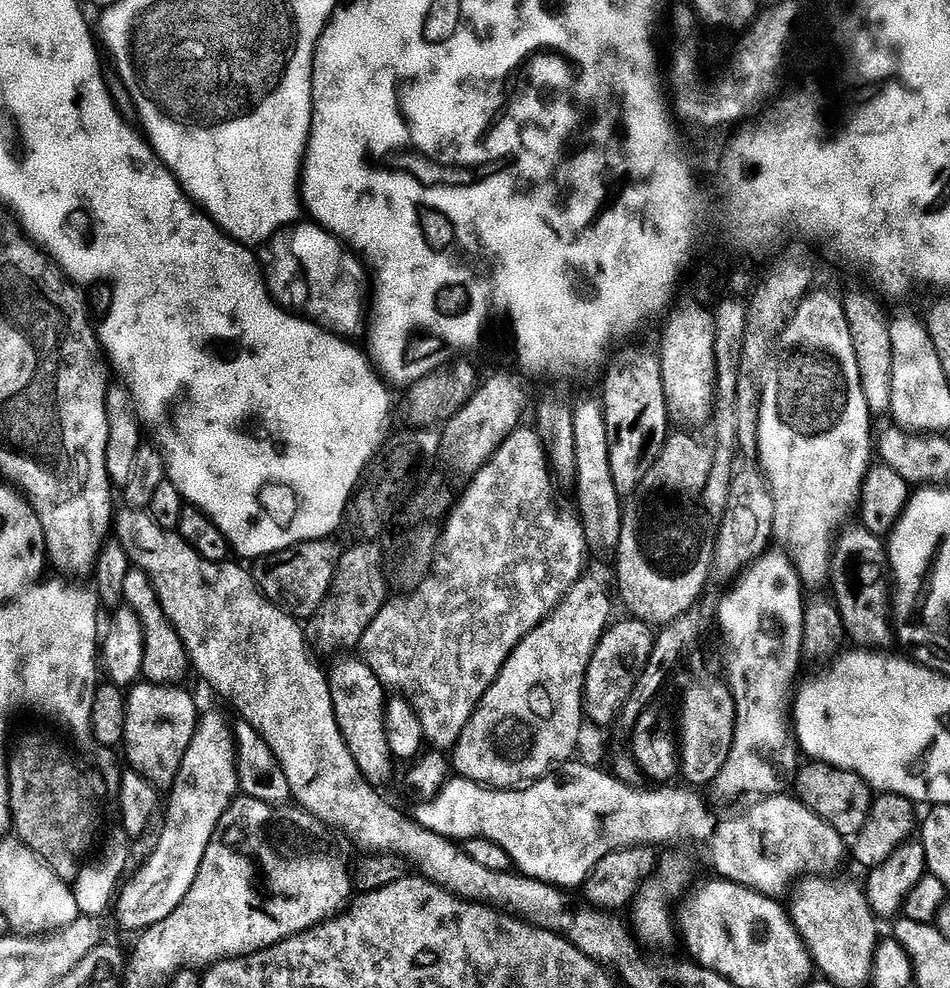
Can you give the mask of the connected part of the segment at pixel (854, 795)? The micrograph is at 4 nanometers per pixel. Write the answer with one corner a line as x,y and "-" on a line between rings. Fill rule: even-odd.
819,762
805,763
796,773
794,792
801,803
842,837
859,837
869,827
874,812
874,790
850,770

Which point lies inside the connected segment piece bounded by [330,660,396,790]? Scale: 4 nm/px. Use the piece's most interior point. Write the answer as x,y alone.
360,713

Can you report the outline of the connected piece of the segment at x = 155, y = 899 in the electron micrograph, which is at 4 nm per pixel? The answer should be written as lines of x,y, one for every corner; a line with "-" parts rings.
207,711
199,719
195,736
184,755
175,786
168,796
170,802
160,838
145,866
135,874
130,883
126,882
121,887
117,895
114,912
116,910
116,918
124,930
143,932
164,921
177,909
198,876
198,869
202,859
205,858
210,838
217,830
218,822
239,795
238,742
233,727
230,728
227,718
218,711

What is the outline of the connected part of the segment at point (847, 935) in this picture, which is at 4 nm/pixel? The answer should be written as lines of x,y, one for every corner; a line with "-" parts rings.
828,880
811,881
792,908
790,915
796,929
799,930
812,955
815,967
820,971
828,956
844,956
844,960
852,960
852,956
860,956
860,952
868,952
868,956
876,956
879,947
878,920
873,913
865,891
859,886
848,884
836,886

